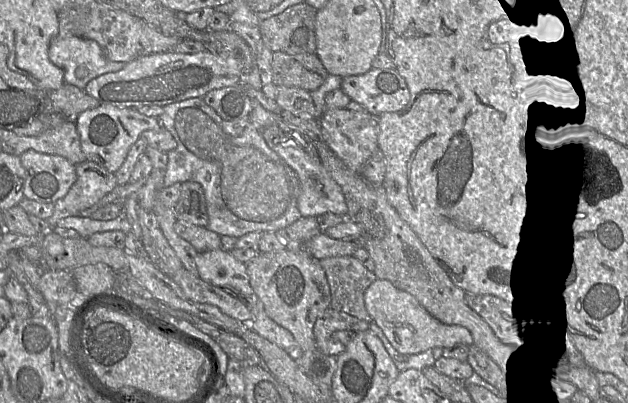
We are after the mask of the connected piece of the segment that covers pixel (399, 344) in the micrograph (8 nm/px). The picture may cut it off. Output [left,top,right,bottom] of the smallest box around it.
[364,279,471,354]

